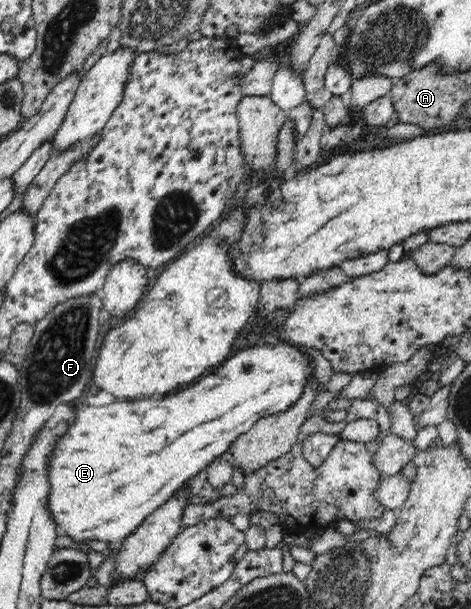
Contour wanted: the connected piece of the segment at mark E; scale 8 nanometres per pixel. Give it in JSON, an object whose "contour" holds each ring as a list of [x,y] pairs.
{"contour":[[[266,341],[264,346],[258,348],[248,348],[237,352],[236,356],[228,357],[220,366],[214,368],[210,374],[203,375],[196,382],[179,389],[175,393],[163,397],[148,397],[145,400],[135,401],[114,401],[108,406],[81,406],[75,413],[73,424],[68,424],[68,430],[62,438],[58,438],[58,444],[54,446],[54,452],[50,454],[50,466],[46,466],[46,472],[50,477],[50,494],[46,498],[46,505],[50,516],[54,519],[56,526],[60,524],[66,531],[66,536],[78,543],[86,543],[91,540],[108,542],[113,545],[119,545],[130,534],[133,534],[145,521],[145,518],[152,514],[157,508],[160,508],[167,500],[187,483],[190,478],[194,478],[198,472],[216,460],[220,454],[224,454],[231,444],[241,434],[246,434],[260,418],[269,414],[284,413],[290,409],[302,397],[306,384],[313,378],[312,367],[314,362],[308,355],[302,353],[298,347],[289,343]]]}

